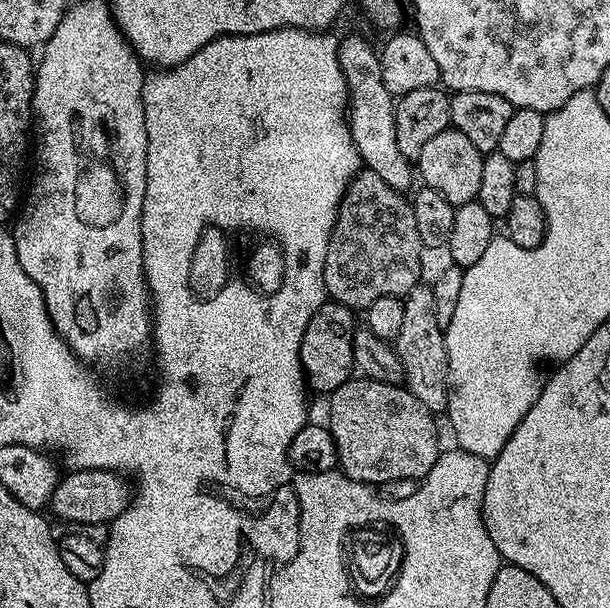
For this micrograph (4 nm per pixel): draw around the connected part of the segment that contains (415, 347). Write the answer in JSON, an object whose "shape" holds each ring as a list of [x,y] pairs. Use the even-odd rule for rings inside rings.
{"shape":[[[421,282],[412,287],[403,301],[402,330],[394,341],[394,347],[404,367],[406,387],[418,402],[422,402],[422,406],[434,414],[443,413],[448,407],[447,354],[444,329],[438,326],[434,294],[427,283]]]}

